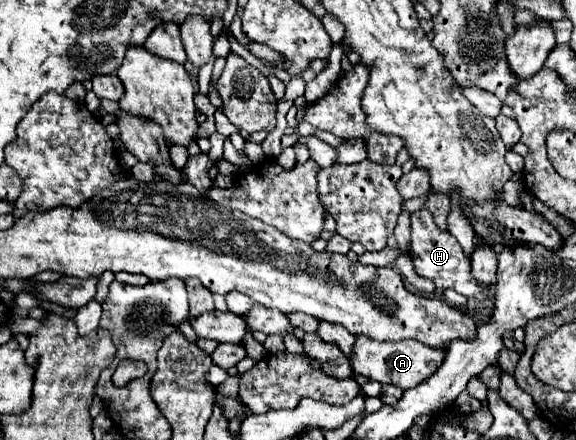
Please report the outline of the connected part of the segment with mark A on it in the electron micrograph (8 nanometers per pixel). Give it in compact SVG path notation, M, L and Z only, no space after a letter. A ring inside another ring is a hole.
M356 337L352 369L354 369L354 373L360 373L378 383L392 383L400 389L410 389L410 387L416 387L418 383L422 383L424 379L428 379L438 369L444 355L446 355L444 349L426 347L424 343L418 343L414 339L404 339L398 343L386 343L386 341L380 343L380 341L372 341L366 337Z

